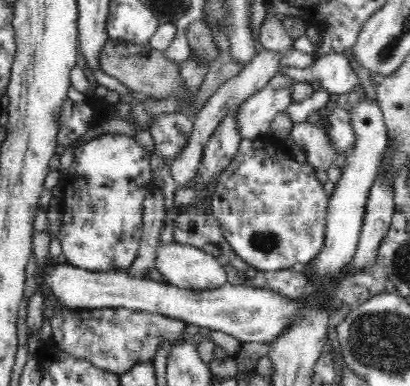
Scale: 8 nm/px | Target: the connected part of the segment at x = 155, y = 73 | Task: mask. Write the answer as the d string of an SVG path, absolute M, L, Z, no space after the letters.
M109 38L102 48L99 60L102 72L118 79L130 90L143 93L148 98L163 100L182 97L185 94L182 83L179 81L181 64L172 62L166 57L164 51L156 50L149 45L127 44Z

